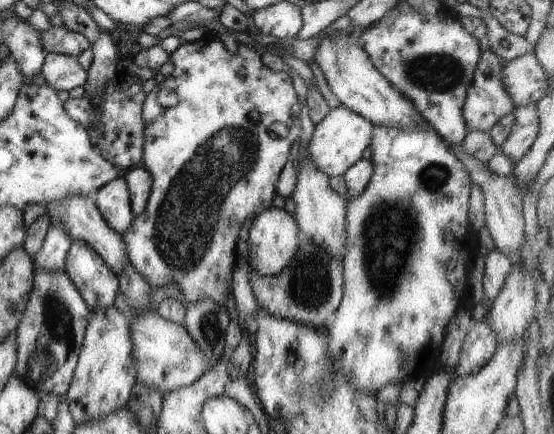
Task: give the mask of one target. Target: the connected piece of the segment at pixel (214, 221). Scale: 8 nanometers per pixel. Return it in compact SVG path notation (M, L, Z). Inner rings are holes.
M207 31L203 33L200 39L193 42L181 41L179 46L175 48L175 54L170 58L173 62L173 72L165 77L163 82L159 82L146 98L142 106L143 118L143 156L141 156L140 165L151 174L151 190L143 212L139 212L138 216L132 216L131 224L126 232L121 234L123 238L123 246L127 252L128 262L147 278L147 282L151 287L177 286L184 296L183 304L185 307L189 304L199 302L203 298L211 298L215 302L224 302L224 296L230 292L230 277L233 271L236 258L236 245L239 229L247 218L256 217L265 208L272 207L272 200L275 191L275 183L283 166L288 161L289 150L295 138L300 136L299 111L300 105L297 102L297 96L293 90L292 80L286 72L271 72L267 66L263 66L261 62L261 52L257 52L255 48L241 44L239 52L227 51L222 42L214 37L214 32ZM162 88L173 90L177 95L178 104L171 108L163 108L156 102L157 92ZM274 122L279 122L288 130L283 138L273 138L269 136L269 126Z

